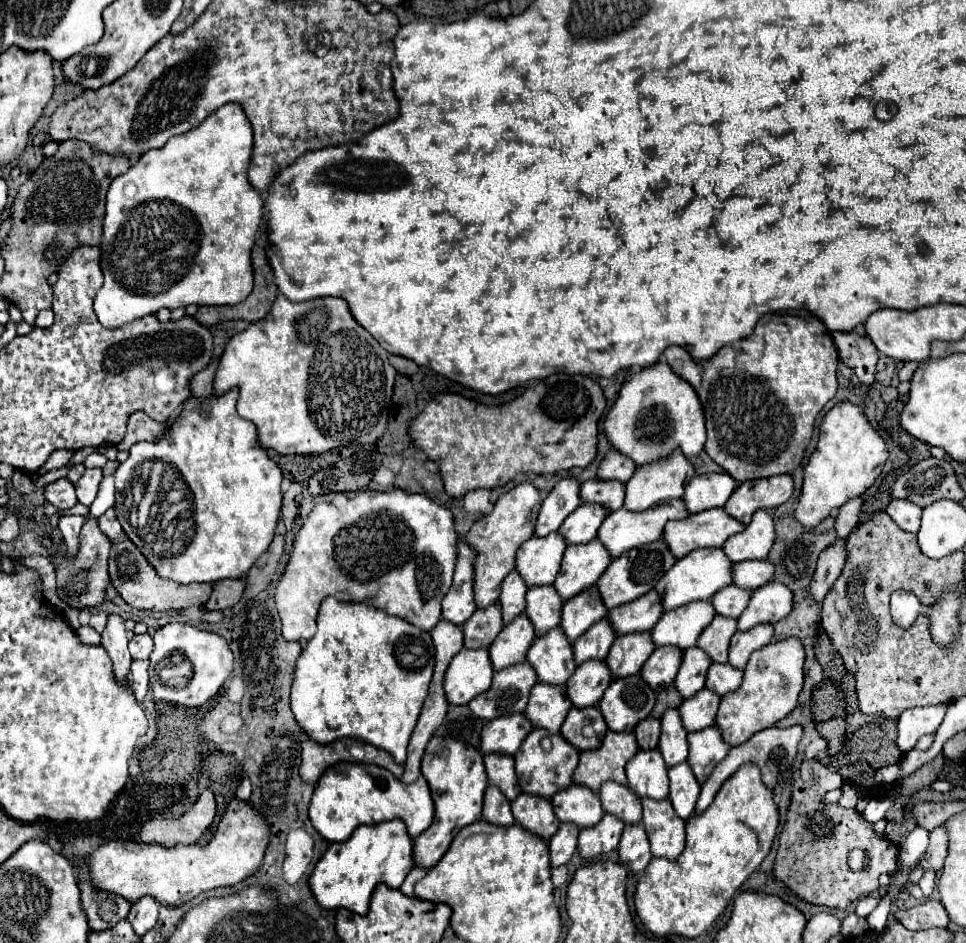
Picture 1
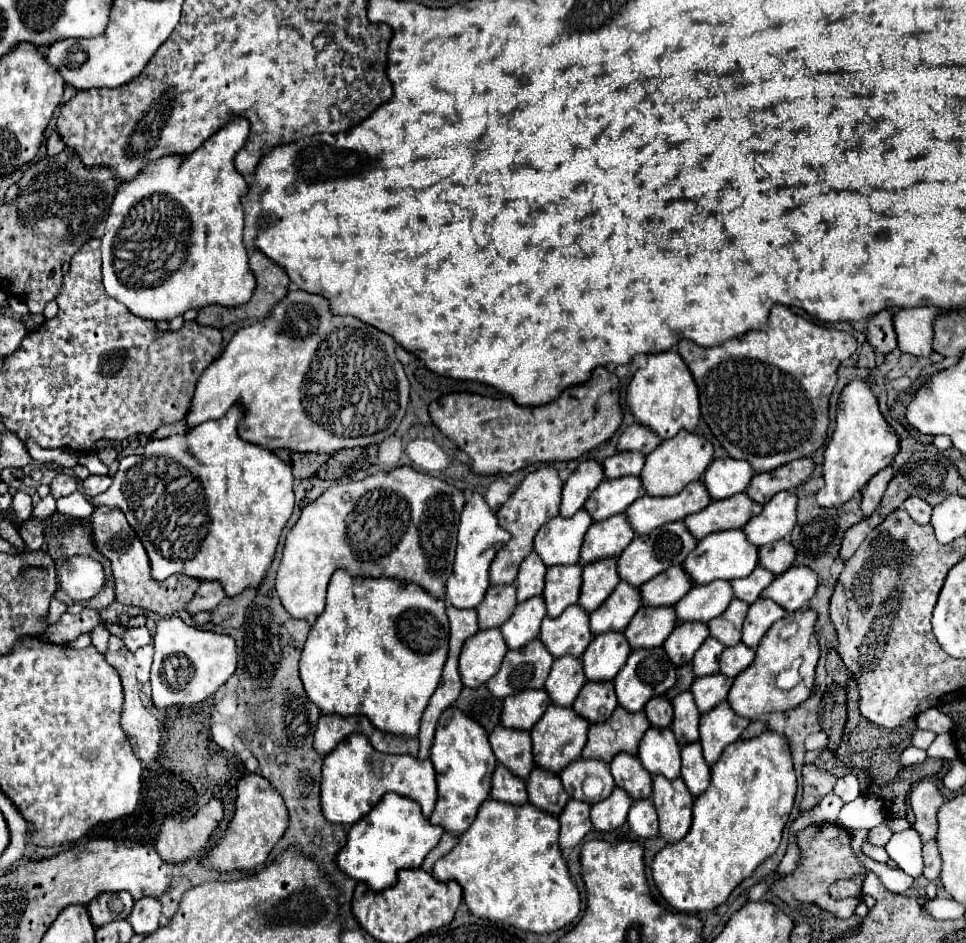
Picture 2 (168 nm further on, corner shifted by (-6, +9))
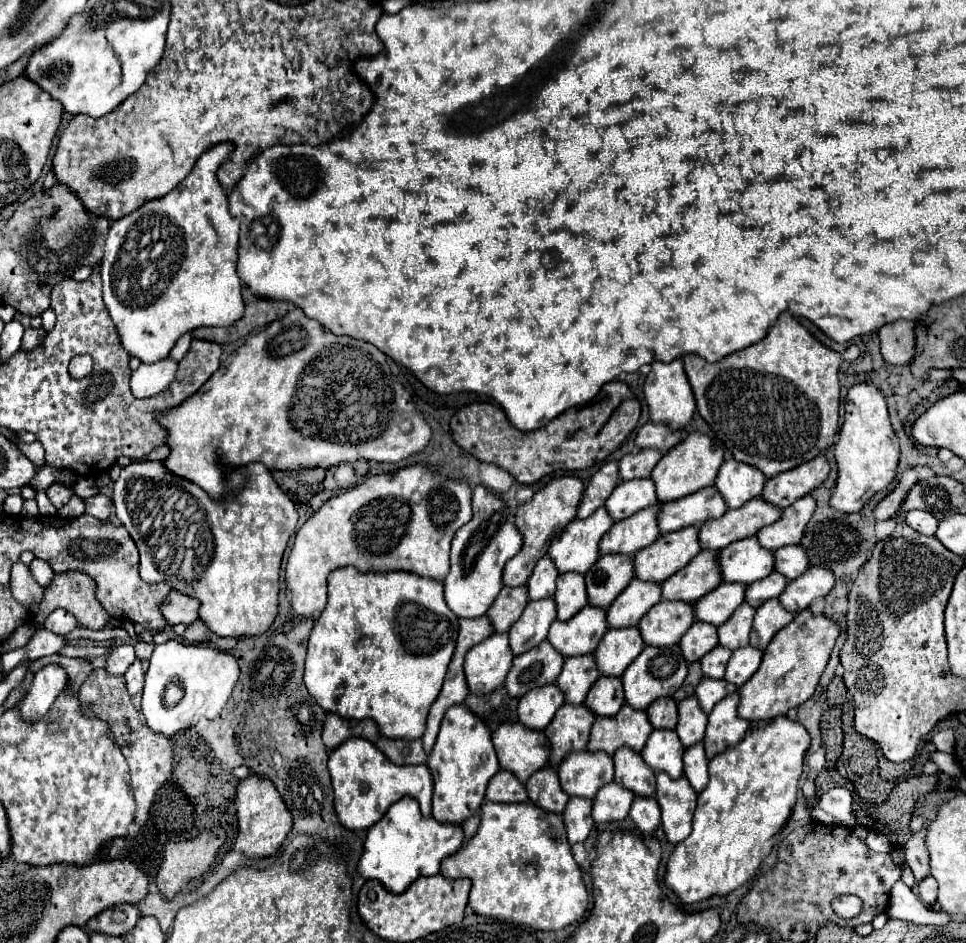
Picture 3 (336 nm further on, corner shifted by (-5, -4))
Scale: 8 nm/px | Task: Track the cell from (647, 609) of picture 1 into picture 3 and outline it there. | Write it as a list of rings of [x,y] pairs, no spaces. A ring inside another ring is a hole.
[[[700,551],[686,567],[676,571],[666,583],[662,583],[662,599],[694,603],[722,583],[718,567],[718,551]]]

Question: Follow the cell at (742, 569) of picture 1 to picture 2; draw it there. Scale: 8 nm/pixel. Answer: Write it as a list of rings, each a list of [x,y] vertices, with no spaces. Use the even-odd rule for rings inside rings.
[[[775,542],[771,546],[761,546],[759,548],[759,566],[767,568],[769,572],[783,574],[787,568],[791,568],[795,558],[795,550],[791,550],[789,542]]]

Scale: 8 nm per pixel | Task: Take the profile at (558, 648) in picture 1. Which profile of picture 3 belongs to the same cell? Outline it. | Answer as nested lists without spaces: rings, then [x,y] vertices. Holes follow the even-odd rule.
[[[586,605],[580,613],[576,613],[568,621],[554,621],[550,627],[548,641],[558,649],[564,657],[594,653],[600,639],[608,631],[606,611],[600,607]]]

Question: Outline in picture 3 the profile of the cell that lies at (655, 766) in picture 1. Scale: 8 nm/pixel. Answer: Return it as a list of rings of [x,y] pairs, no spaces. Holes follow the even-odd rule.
[[[654,729],[646,747],[642,749],[642,759],[654,771],[664,771],[672,779],[678,779],[682,775],[682,753],[684,753],[684,747],[676,731]]]

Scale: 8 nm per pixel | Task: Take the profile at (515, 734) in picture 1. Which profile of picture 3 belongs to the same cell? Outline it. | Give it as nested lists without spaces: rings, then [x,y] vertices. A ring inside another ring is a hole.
[[[556,683],[532,689],[520,699],[520,723],[524,723],[530,729],[546,729],[546,725],[552,721],[554,713],[564,705],[564,701],[564,693]]]

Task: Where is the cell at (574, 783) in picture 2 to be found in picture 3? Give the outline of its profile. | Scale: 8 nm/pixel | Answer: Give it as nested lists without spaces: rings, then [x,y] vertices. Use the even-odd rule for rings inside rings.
[[[572,751],[562,759],[558,775],[562,789],[570,797],[594,799],[598,789],[614,779],[614,763],[604,751]]]

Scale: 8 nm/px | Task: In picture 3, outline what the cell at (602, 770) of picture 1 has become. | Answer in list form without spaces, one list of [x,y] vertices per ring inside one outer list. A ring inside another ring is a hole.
[[[624,705],[614,717],[596,717],[588,749],[614,755],[618,747],[628,745],[640,753],[652,729],[654,727],[650,725],[646,711],[636,711],[634,707]]]

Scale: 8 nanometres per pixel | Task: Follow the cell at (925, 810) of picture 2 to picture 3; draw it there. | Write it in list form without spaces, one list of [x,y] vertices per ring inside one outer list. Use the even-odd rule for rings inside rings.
[[[926,829],[914,833],[908,843],[904,845],[904,853],[906,853],[906,861],[908,861],[908,867],[912,869],[916,881],[920,879],[926,879],[930,875],[930,857],[928,857],[928,851],[926,851]]]

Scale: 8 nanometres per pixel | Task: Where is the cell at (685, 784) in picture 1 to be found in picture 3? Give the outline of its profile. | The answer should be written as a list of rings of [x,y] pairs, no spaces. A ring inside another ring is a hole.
[[[702,741],[684,751],[684,775],[696,791],[702,791],[708,785],[708,759]]]

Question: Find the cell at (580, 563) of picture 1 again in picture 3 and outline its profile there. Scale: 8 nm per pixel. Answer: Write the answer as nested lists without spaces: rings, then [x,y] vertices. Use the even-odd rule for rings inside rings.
[[[662,501],[638,511],[632,517],[616,521],[612,529],[602,537],[600,553],[628,553],[634,555],[636,551],[652,545],[658,537],[658,511]]]

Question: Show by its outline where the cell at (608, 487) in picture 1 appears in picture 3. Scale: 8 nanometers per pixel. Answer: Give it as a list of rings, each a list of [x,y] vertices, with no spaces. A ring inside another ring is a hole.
[[[640,449],[636,453],[628,453],[620,459],[620,477],[628,479],[644,479],[650,477],[656,463],[662,459],[662,451],[658,449]]]

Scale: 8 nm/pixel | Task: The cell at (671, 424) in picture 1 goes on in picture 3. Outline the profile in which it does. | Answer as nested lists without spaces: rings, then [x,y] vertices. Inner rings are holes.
[[[674,359],[672,363],[662,363],[662,361],[652,363],[652,371],[648,373],[646,383],[644,383],[644,397],[646,397],[648,409],[650,409],[650,419],[656,423],[666,423],[674,429],[678,429],[678,427],[684,429],[690,423],[694,409],[696,409],[694,393],[686,379],[684,365],[680,359]]]

